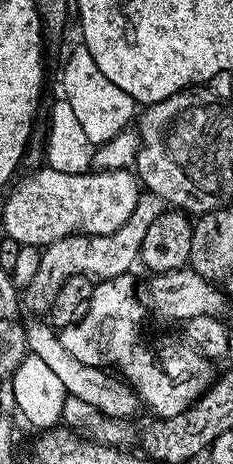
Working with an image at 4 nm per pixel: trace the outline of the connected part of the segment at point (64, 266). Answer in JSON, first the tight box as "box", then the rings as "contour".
{"box":[26,194,166,309],"contour":[[[151,194],[141,195],[134,214],[114,234],[102,234],[101,236],[85,236],[77,234],[67,236],[61,240],[55,240],[41,251],[38,274],[28,283],[26,295],[32,299],[36,308],[51,309],[52,300],[58,294],[62,282],[66,282],[68,276],[87,276],[89,278],[111,278],[123,276],[129,271],[132,263],[137,263],[140,248],[143,246],[143,238],[151,222],[166,211],[166,204],[158,196]]]}

